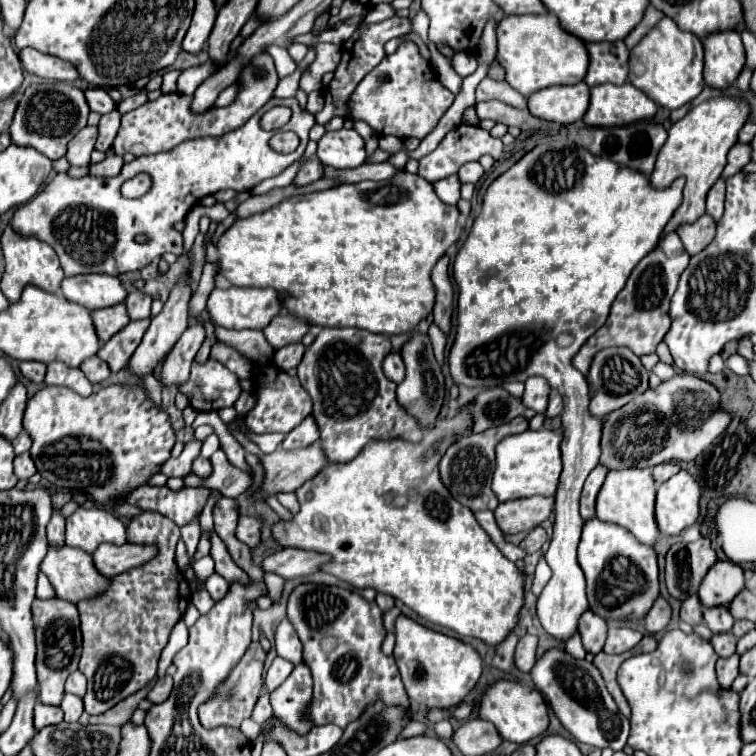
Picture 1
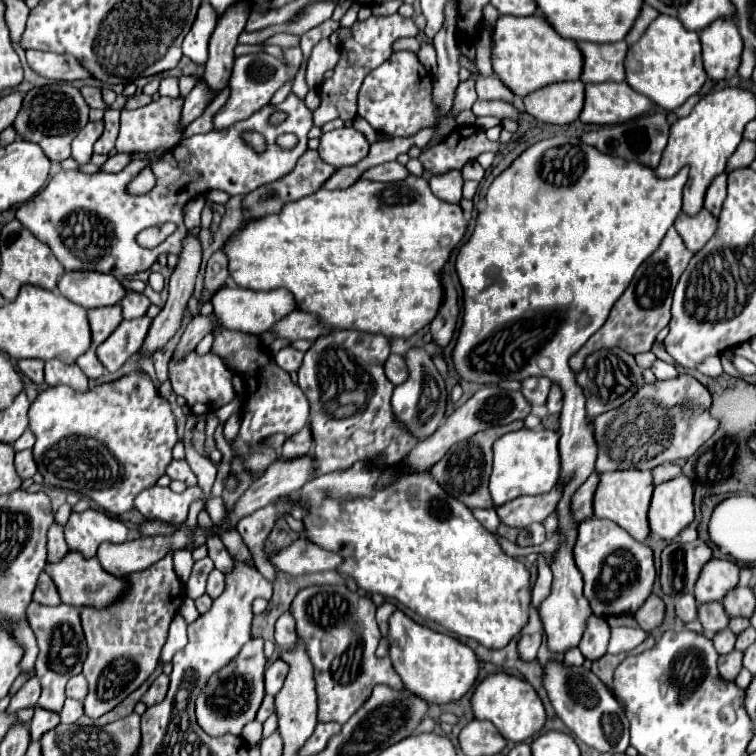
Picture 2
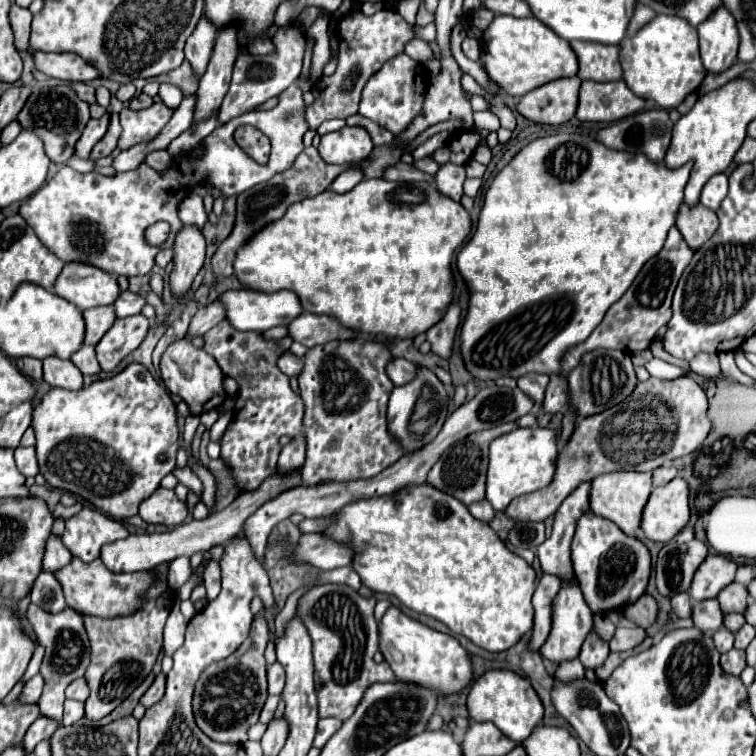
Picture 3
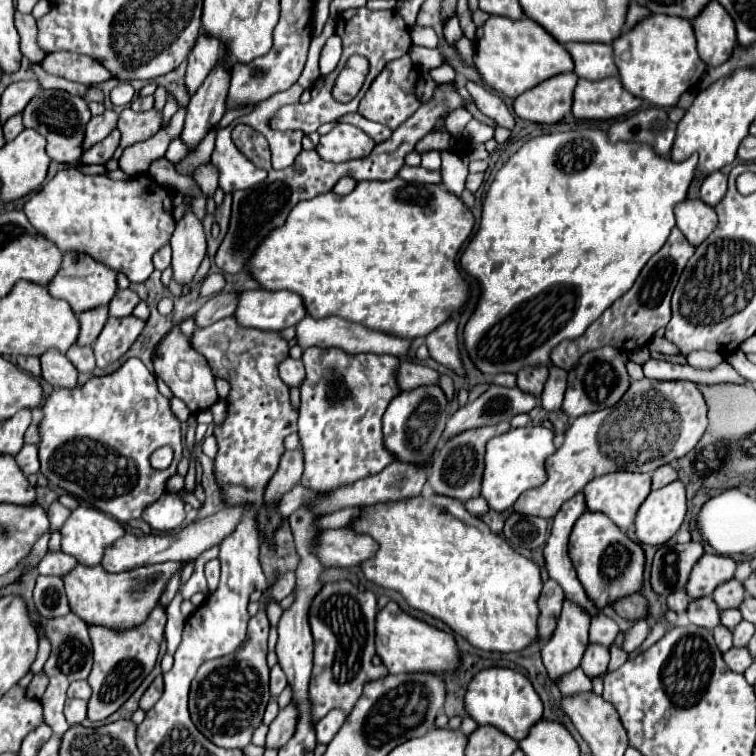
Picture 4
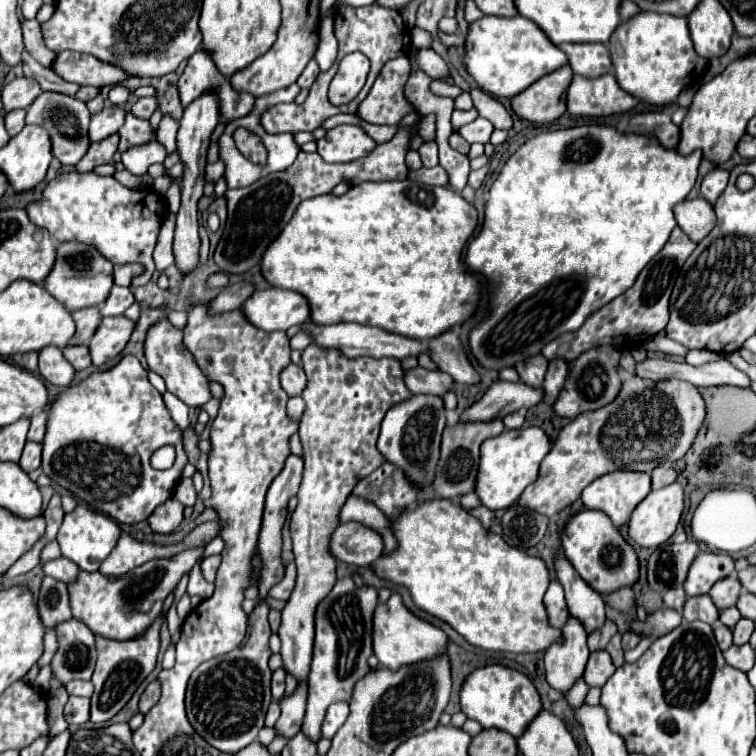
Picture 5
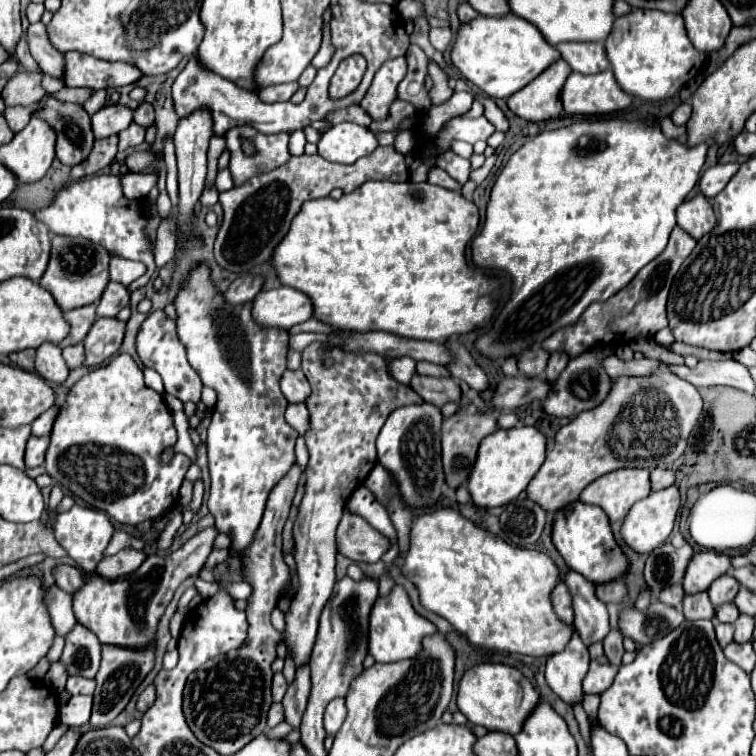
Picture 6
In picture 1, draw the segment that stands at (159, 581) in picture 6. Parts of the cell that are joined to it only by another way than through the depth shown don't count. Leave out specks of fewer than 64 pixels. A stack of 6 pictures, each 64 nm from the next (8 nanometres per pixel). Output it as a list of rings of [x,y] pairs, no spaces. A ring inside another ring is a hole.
[[[66,544],[60,548],[48,548],[40,570],[48,576],[56,596],[74,604],[82,598],[94,596],[108,584],[108,580],[96,572],[90,554]]]

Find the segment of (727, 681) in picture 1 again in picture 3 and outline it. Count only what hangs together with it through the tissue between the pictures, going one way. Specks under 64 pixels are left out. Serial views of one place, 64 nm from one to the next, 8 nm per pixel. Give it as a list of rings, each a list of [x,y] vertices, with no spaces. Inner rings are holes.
[[[730,650],[730,652],[722,654],[720,666],[724,668],[726,674],[740,676],[740,672],[746,668],[746,654],[744,654],[744,650]]]

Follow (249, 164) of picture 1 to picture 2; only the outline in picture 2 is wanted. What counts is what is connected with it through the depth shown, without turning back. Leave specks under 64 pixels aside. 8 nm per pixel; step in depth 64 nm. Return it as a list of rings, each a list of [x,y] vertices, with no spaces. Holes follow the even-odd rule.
[[[290,94],[282,104],[268,104],[252,114],[248,120],[236,122],[226,130],[212,130],[208,134],[190,136],[182,140],[176,148],[170,148],[162,156],[156,156],[156,160],[134,160],[118,174],[82,174],[78,170],[60,170],[34,198],[24,202],[16,210],[16,218],[40,242],[52,248],[52,252],[68,272],[94,270],[112,274],[120,280],[128,274],[148,270],[160,254],[180,254],[180,244],[184,242],[184,236],[188,236],[186,232],[174,232],[160,246],[148,250],[140,248],[134,240],[140,230],[158,226],[162,222],[176,222],[178,226],[182,226],[184,206],[200,194],[206,194],[208,190],[224,190],[230,196],[248,194],[260,184],[268,184],[278,176],[288,174],[296,166],[296,160],[306,152],[310,128],[312,112],[298,96]],[[274,110],[284,110],[288,114],[288,118],[278,126],[268,124],[268,116]],[[250,130],[264,136],[264,152],[256,152],[244,140],[244,134]],[[286,132],[296,134],[300,140],[300,144],[292,150],[282,150],[276,146],[276,136]],[[148,166],[156,176],[156,186],[144,196],[126,196],[126,184],[142,168]]]

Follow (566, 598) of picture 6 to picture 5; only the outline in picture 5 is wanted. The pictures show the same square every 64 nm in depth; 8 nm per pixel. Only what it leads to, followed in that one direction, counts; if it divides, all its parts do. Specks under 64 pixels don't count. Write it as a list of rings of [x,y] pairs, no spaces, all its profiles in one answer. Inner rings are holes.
[[[556,580],[550,582],[550,586],[544,594],[544,606],[546,606],[548,622],[552,624],[552,628],[562,628],[568,618],[568,608],[566,608],[566,600],[564,600],[564,590]]]

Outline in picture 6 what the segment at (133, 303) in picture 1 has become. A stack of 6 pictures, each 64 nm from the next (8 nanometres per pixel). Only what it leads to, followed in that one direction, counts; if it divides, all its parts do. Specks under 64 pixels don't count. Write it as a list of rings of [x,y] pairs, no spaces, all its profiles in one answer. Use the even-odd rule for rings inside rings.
[[[110,282],[96,306],[98,316],[116,316],[124,306],[130,304],[130,292],[118,282]]]

